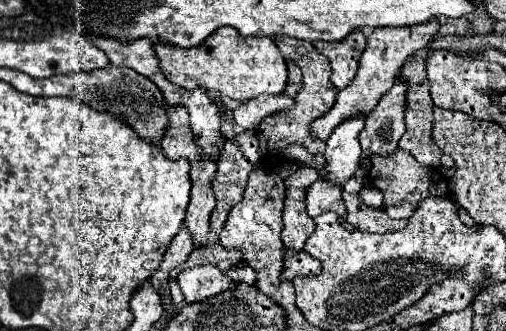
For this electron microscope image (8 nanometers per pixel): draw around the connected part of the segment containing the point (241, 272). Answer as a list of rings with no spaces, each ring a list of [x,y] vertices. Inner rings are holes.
[[[240,263],[238,267],[232,267],[228,271],[228,275],[232,277],[232,281],[244,281],[244,283],[252,283],[252,285],[256,283],[256,273],[244,263]]]

